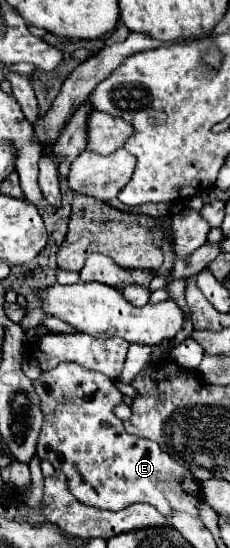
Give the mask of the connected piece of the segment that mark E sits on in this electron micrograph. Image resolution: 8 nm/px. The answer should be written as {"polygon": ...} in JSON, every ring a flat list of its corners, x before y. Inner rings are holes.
{"polygon":[[60,363,54,371,46,371,40,379,34,381,34,387,42,399,44,425,38,439,38,455,40,459,48,459,56,469,66,471,70,491,74,497,86,505,102,507,110,511,118,511,128,507,130,503,150,503,162,511,162,515,170,517,172,509,188,511,196,515,196,505,200,503,200,485,198,481,180,467,170,455,166,455,158,443,134,437,124,431,122,421,112,413,112,407,122,403,122,393,114,387,106,375,96,371,86,371,76,363]]}

